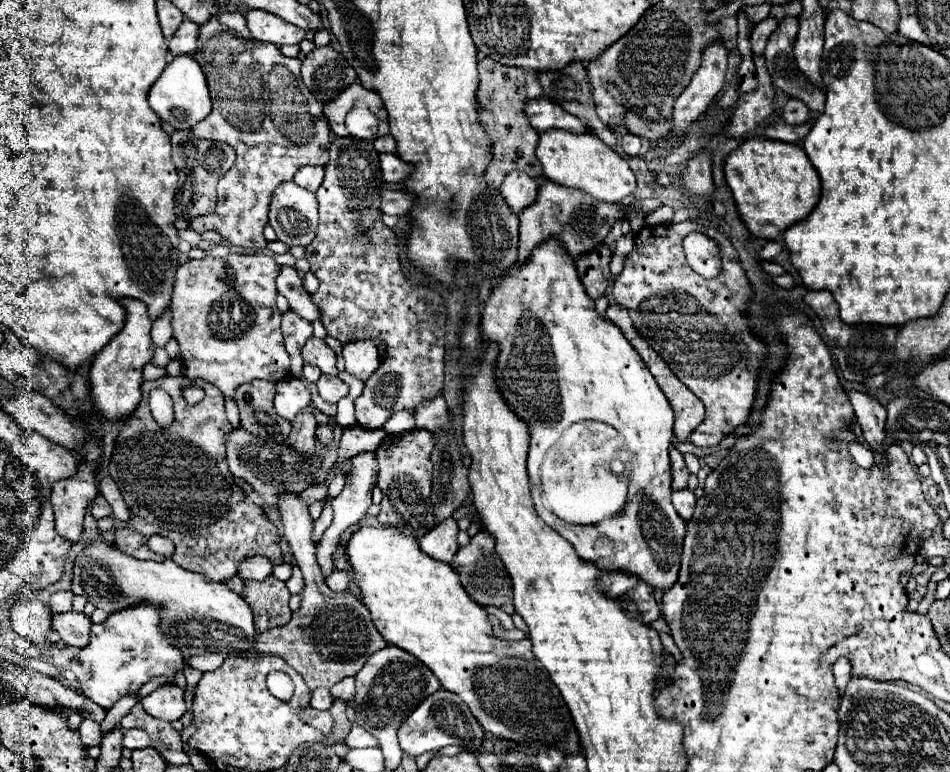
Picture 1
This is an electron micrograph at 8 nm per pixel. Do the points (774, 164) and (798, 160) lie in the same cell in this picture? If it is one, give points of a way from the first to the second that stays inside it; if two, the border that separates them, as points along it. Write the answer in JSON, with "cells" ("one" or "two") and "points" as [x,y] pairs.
{"cells":"one","points":[[786,162]]}

